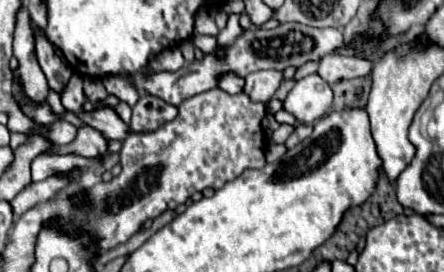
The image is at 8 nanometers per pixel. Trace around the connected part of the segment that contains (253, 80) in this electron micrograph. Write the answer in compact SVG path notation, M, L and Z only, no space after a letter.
M259 70L245 78L245 94L249 94L255 102L267 102L283 80L283 72L279 70Z

